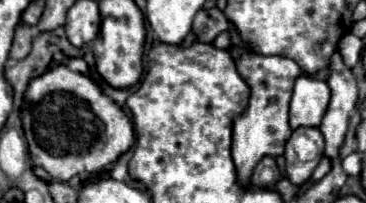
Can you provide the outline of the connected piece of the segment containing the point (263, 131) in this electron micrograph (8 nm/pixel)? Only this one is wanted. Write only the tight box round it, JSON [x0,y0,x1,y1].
[231,54,331,184]

